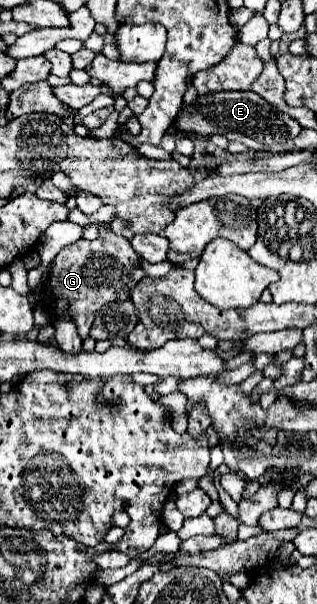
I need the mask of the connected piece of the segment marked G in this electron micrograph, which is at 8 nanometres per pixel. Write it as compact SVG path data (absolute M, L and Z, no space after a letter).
M101 225L95 241L79 239L77 243L61 249L61 253L53 259L49 277L43 283L41 299L51 317L71 319L77 325L79 337L87 339L95 313L107 303L129 301L131 289L143 277L147 277L147 273L141 269L139 255L131 249L129 239L115 235L109 225Z

